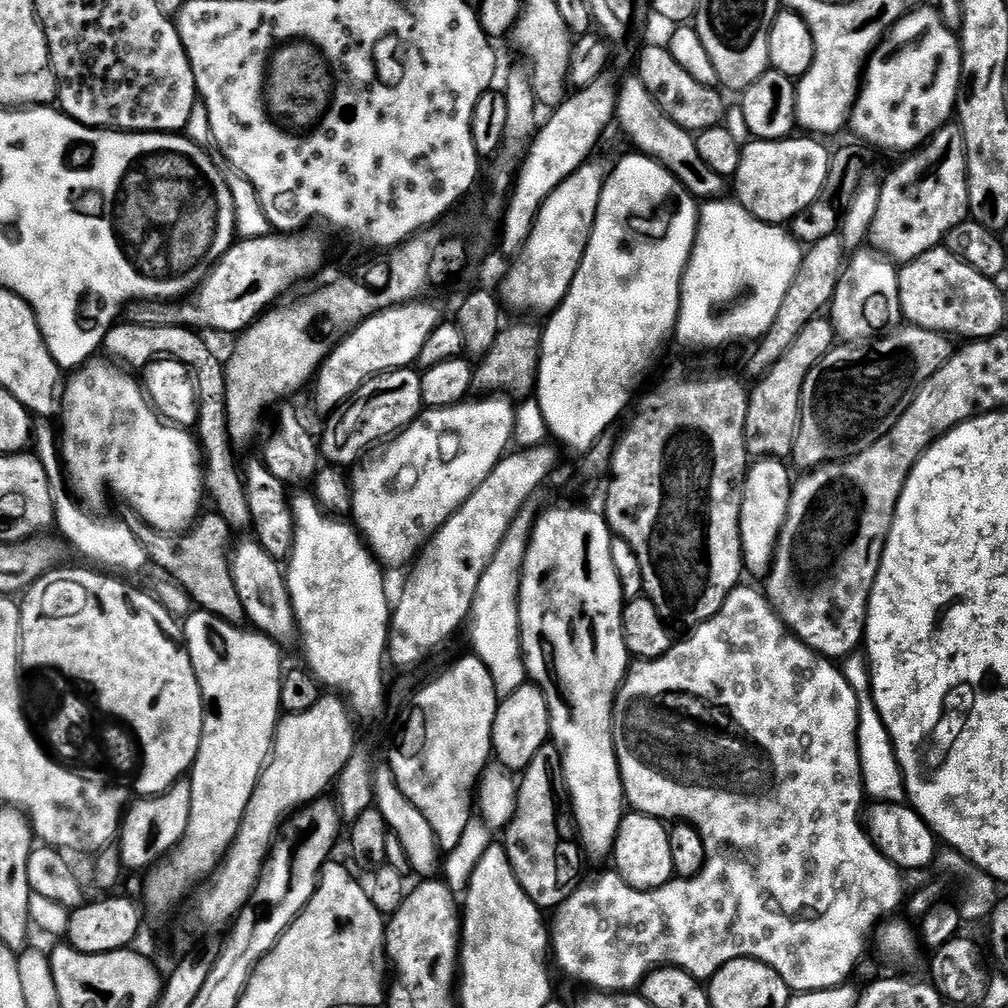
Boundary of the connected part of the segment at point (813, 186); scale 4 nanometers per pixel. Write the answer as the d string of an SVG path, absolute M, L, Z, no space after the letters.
M804 138L808 140L757 140L752 144L745 143L740 153L740 165L734 177L736 183L735 199L754 218L758 218L767 224L787 225L796 219L801 213L807 212L813 204L817 203L825 195L824 187L829 187L832 167L832 156L823 148L821 141L816 138Z

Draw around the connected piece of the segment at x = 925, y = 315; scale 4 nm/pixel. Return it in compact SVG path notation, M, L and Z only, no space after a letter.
M937 246L922 254L917 260L899 269L900 273L900 305L904 311L904 320L909 325L925 328L931 332L943 332L949 337L966 337L969 341L985 340L1005 327L1004 296L996 289L995 279L978 274L966 262L958 259L947 247Z

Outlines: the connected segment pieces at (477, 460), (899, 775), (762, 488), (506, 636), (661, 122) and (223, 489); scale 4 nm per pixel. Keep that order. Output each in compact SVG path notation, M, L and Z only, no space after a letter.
M472 398L449 408L421 411L414 423L387 441L388 449L381 456L373 460L365 459L351 469L351 519L381 565L389 569L400 568L408 563L411 565L449 518L467 505L470 494L474 494L474 490L486 482L494 466L509 451L512 431L518 428L518 412L513 401L508 398L476 399L480 400Z
M852 654L843 661L844 677L855 690L860 703L860 725L858 726L858 746L860 747L860 765L864 775L865 793L876 802L900 802L905 799L904 774L896 757L896 748L892 745L890 734L882 722L872 697L872 674L868 661L863 655Z
M760 458L748 469L740 497L740 537L744 551L744 566L749 573L767 577L778 551L778 541L788 523L792 506L792 476L783 459Z
M523 543L516 544L512 552L516 560L508 556L504 565L493 562L486 570L482 582L476 591L476 600L472 603L470 628L472 624L472 644L475 655L490 670L490 678L494 678L496 695L503 698L514 694L526 682L524 671L524 648L520 644L520 618L516 611L520 598L520 578L518 560L526 551Z
M632 78L625 84L623 81L616 102L615 123L618 128L620 124L621 130L632 139L632 144L636 147L633 149L637 153L652 157L666 170L670 170L670 174L674 174L674 178L678 178L678 182L682 182L684 189L695 196L697 201L707 202L725 195L725 177L714 174L714 170L706 166L702 154L698 154L696 136L678 126L678 122L671 120L660 109L658 102L654 102L654 98L639 78Z
M118 322L108 331L108 337L105 338L102 345L105 353L113 352L113 354L108 354L113 357L121 356L121 358L116 358L123 361L125 365L147 366L160 357L175 358L189 366L195 373L200 394L198 421L200 432L198 431L198 436L202 441L203 451L206 453L206 488L211 499L213 496L218 503L225 504L228 508L234 507L236 500L243 501L245 499L246 484L242 479L242 468L236 465L236 456L232 453L232 445L234 444L228 435L227 402L224 396L225 361L219 360L208 349L207 342L196 333L199 331L193 330L191 327L163 322L156 322L156 325L124 323Z

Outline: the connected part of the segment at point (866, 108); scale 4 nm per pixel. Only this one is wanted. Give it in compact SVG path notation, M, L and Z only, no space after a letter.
M921 6L907 12L888 35L872 49L867 65L862 73L862 83L856 93L856 105L850 117L850 132L865 145L873 144L876 148L885 148L888 152L912 154L928 143L941 128L953 119L958 108L964 79L964 55L957 33L951 32L944 25L944 20L932 8Z

